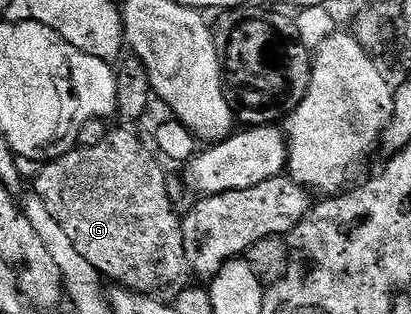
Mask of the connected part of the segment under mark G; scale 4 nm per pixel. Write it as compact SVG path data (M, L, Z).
M111 130L100 142L95 142L92 146L82 146L70 150L68 154L63 154L60 158L50 159L33 178L33 184L35 184L33 193L43 199L45 208L49 208L53 220L57 220L57 224L61 224L61 229L65 232L65 236L69 236L73 248L77 248L77 252L81 252L81 256L85 256L85 260L89 260L89 264L93 264L93 268L97 268L97 272L102 274L104 279L111 281L112 278L115 284L120 287L152 296L158 295L160 293L158 290L167 290L170 286L175 285L175 287L178 287L184 281L184 279L182 280L183 273L188 273L189 270L187 257L185 256L183 224L180 211L175 210L169 200L168 171L159 167L160 159L153 153L152 147L148 143L147 147L131 130Z

